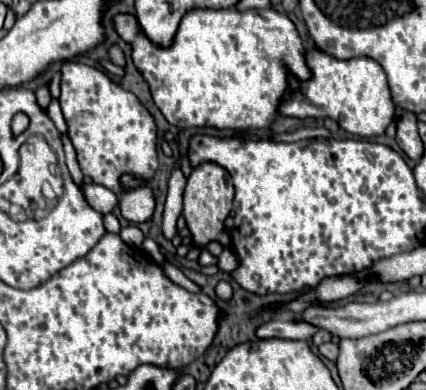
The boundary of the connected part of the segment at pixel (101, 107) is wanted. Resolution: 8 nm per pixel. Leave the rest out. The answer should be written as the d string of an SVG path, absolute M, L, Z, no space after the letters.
M65 63L61 75L59 101L81 171L113 193L121 191L119 175L123 173L151 179L157 169L157 127L141 101L99 69L81 63Z

